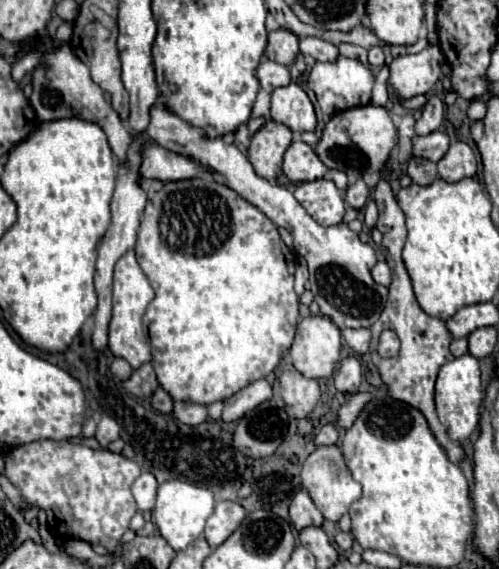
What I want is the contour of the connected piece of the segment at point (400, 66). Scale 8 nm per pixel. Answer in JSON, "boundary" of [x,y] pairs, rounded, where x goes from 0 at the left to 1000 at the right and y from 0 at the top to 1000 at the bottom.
{"boundary":[[[878,81],[850,84],[826,98],[798,98],[782,112],[778,148],[790,155],[798,172],[818,176],[838,165],[862,162],[882,141],[882,109],[890,105]]]}

